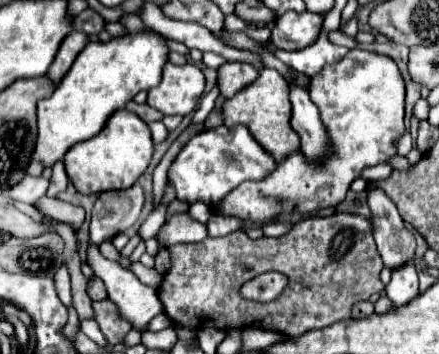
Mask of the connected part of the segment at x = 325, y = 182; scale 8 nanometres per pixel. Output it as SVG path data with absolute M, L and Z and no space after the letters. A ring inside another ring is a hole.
M359 48L349 50L349 54L343 60L339 60L335 66L325 66L319 74L315 74L315 78L309 78L309 94L321 112L321 120L327 130L333 154L329 154L321 162L309 162L301 150L297 150L295 154L289 154L287 160L277 162L275 170L267 178L259 182L243 182L239 188L235 188L231 196L223 200L223 206L219 206L219 210L213 210L215 214L239 218L243 222L241 230L247 232L253 228L263 228L263 226L273 224L279 214L311 212L317 208L337 206L345 200L349 184L359 176L363 168L387 162L387 158L395 154L395 140L405 132L405 126L403 126L405 82L397 64L391 58L375 54L375 52L359 50Z

